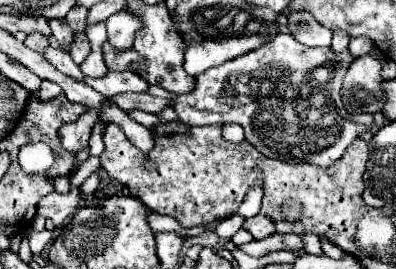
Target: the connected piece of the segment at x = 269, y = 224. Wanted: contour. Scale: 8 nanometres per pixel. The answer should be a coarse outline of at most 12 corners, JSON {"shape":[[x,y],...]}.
{"shape":[[263,213],[245,221],[255,239],[275,233],[275,223]]}

